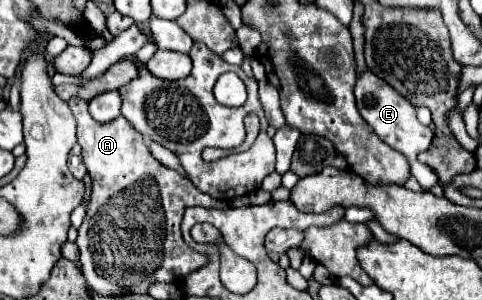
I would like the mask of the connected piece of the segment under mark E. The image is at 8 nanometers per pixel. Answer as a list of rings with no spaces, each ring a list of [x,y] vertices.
[[[365,71],[359,79],[357,79],[357,85],[355,85],[355,97],[357,97],[357,109],[361,113],[361,117],[367,121],[367,125],[375,131],[375,135],[391,145],[393,149],[403,153],[409,163],[411,163],[411,171],[413,171],[413,177],[419,181],[419,185],[423,190],[428,191],[437,183],[437,175],[423,163],[417,161],[417,155],[419,153],[427,151],[427,147],[431,145],[431,139],[433,139],[433,129],[427,127],[427,125],[421,125],[415,117],[415,107],[405,99],[401,97],[395,89],[391,89],[385,81],[381,81],[379,77],[375,77],[371,71]]]

